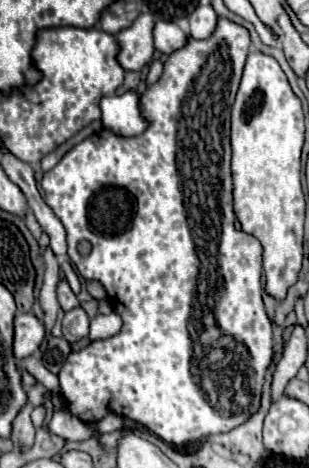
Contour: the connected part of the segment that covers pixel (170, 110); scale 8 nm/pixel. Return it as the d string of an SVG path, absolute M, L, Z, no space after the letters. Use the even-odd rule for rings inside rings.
M218 17L218 25L216 25L214 33L208 39L188 37L188 43L184 47L180 47L180 51L174 51L168 57L168 61L164 63L162 77L156 83L148 85L150 89L144 91L142 111L144 111L144 117L152 121L152 125L146 133L142 133L138 137L124 139L124 137L118 137L118 135L102 129L102 131L90 135L88 139L84 139L82 143L78 143L76 147L72 147L60 159L60 163L54 169L44 173L44 179L40 183L42 189L44 189L44 201L54 211L54 215L62 221L62 225L66 229L70 261L78 267L78 271L84 279L96 279L104 285L112 309L124 321L118 335L102 339L102 341L92 341L84 349L72 351L66 359L66 365L58 373L60 395L66 403L66 409L84 423L96 423L96 421L104 419L110 411L114 411L122 417L138 421L150 433L160 437L164 443L174 445L182 451L190 451L200 439L204 439L208 435L214 435L214 433L226 433L226 431L238 427L240 423L244 423L250 417L250 413L254 413L258 409L264 375L266 375L266 369L272 361L272 323L270 323L270 319L266 315L266 309L264 309L264 303L262 303L262 287L260 287L262 247L260 247L260 241L254 235L248 235L246 231L236 229L236 213L234 213L234 207L232 207L232 175L230 175L230 109L232 109L232 103L234 103L234 97L236 97L236 91L238 91L238 83L240 83L240 77L242 77L242 69L244 69L244 61L246 61L248 51L250 51L250 33L248 33L248 29L228 21L226 17ZM102 189L110 189L110 193L112 193L110 197L116 197L116 201L114 199L106 201L104 205L100 205L100 207L106 207L106 209L102 209L102 213L94 215L94 217L106 217L106 219L92 219L92 227L96 231L104 233L104 235L102 233L98 235L88 225L87 208L89 199L92 199ZM84 239L90 241L90 245L92 245L92 251L86 257L78 253L78 245ZM192 365L196 365L194 371L198 373L200 379L212 379L212 381L194 379Z

